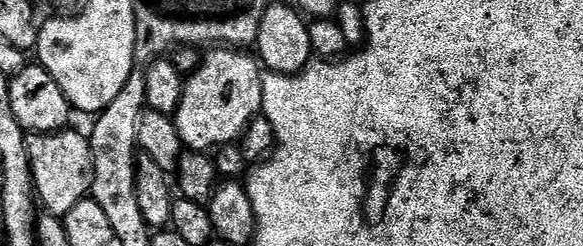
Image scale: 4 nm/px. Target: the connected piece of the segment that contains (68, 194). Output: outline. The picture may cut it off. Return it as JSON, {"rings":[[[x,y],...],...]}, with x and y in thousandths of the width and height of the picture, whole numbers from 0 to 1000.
{"rings":[[[120,528],[86,533],[79,549],[58,541],[45,573],[63,821],[70,837],[74,825],[84,870],[101,882],[129,841],[130,817],[149,805],[161,756],[161,642],[154,569],[142,537],[139,549]]]}

